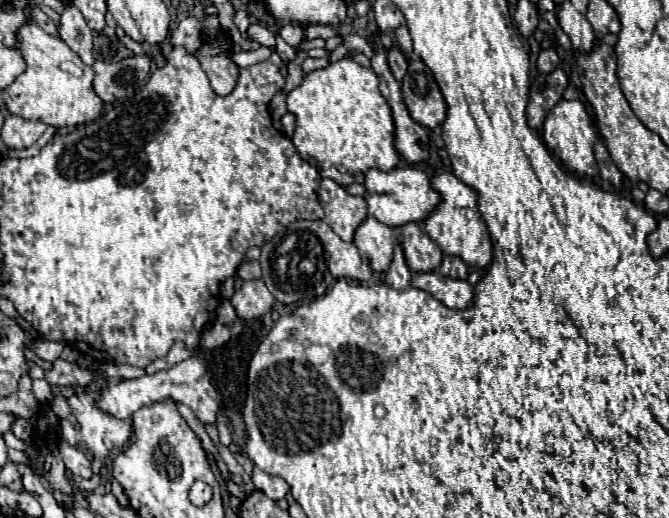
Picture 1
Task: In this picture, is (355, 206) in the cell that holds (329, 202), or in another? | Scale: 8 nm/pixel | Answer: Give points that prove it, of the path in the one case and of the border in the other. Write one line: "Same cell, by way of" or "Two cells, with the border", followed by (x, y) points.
Same cell, by way of (342, 203)

